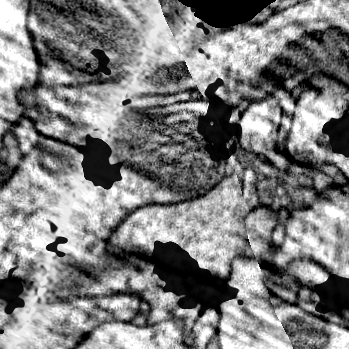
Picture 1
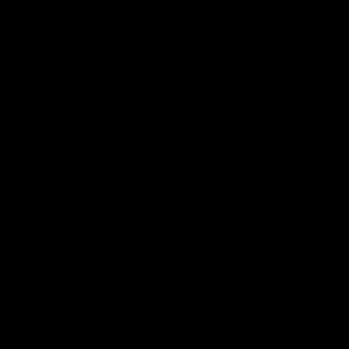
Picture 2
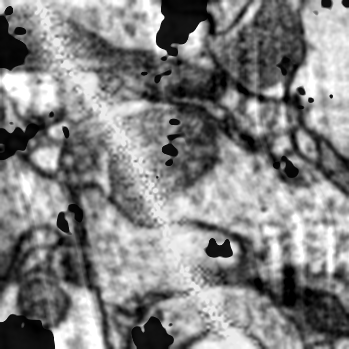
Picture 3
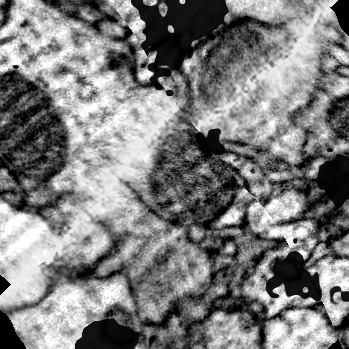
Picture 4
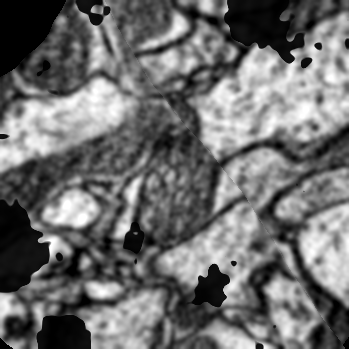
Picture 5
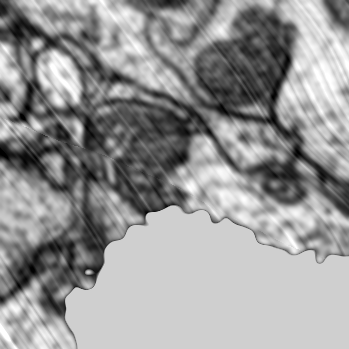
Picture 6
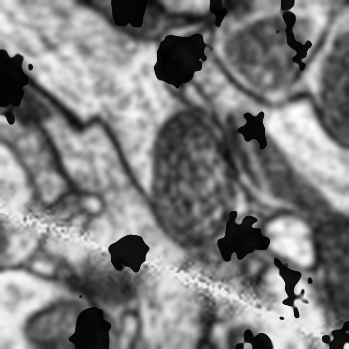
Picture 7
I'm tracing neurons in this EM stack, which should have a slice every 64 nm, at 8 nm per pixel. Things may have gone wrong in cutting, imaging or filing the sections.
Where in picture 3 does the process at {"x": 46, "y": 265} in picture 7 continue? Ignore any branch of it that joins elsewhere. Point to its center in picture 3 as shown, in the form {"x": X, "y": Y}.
{"x": 119, "y": 343}

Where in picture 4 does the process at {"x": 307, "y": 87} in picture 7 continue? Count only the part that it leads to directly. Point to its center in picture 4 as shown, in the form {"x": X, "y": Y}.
{"x": 344, "y": 111}

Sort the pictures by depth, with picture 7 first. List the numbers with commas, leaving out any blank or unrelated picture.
7, 5, 3, 1, 6, 4

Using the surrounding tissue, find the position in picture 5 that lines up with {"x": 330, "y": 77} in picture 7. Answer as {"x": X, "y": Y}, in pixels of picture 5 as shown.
{"x": 85, "y": 45}

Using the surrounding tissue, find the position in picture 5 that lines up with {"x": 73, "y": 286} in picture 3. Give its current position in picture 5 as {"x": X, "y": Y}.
{"x": 200, "y": 325}

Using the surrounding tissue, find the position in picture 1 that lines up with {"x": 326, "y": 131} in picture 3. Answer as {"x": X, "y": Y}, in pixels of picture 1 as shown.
{"x": 1, "y": 112}

